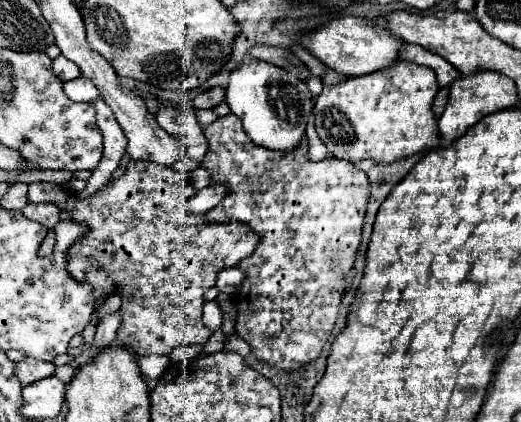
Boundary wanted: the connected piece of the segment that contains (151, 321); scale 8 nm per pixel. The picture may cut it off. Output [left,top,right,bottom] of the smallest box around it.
[29,160,257,356]

